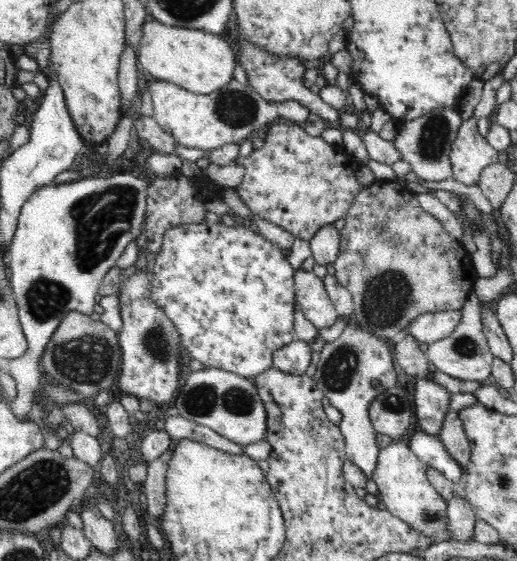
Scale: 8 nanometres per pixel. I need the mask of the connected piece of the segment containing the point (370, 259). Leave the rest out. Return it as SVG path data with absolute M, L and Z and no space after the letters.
M398 180L394 181L376 181L371 187L364 187L361 193L355 198L349 213L344 219L346 221L345 227L339 232L340 248L336 259L334 259L333 266L335 269L335 276L340 284L342 284L352 294L354 303L354 316L352 321L366 331L372 332L378 337L388 337L396 340L404 333L405 329L420 315L437 313L440 311L463 311L464 305L467 303L468 293L474 287L474 281L480 276L480 270L472 261L471 254L468 253L461 243L452 239L450 235L444 230L440 221L426 213L418 202L417 195L402 186Z

